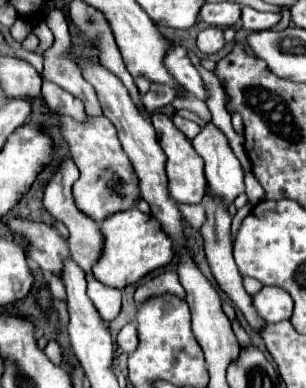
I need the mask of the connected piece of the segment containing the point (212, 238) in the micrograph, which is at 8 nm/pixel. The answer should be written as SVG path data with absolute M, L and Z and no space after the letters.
M207 192L207 196L205 196L205 200L203 200L203 206L205 206L205 212L207 212L207 222L205 222L205 226L201 228L201 234L203 234L203 240L205 240L205 254L207 254L211 272L213 272L213 276L215 276L217 284L221 286L221 290L223 290L223 292L231 298L231 302L245 314L245 318L247 318L247 322L251 324L251 328L257 330L257 328L261 328L265 322L255 314L253 304L251 304L251 296L249 296L249 294L245 292L245 288L243 288L241 274L239 274L237 264L235 264L233 254L231 254L231 250L233 250L233 244L231 244L231 230L229 230L229 228L231 228L231 216L229 216L229 212L227 212L225 206L221 206L217 200L213 200L213 198L209 196L209 192Z

